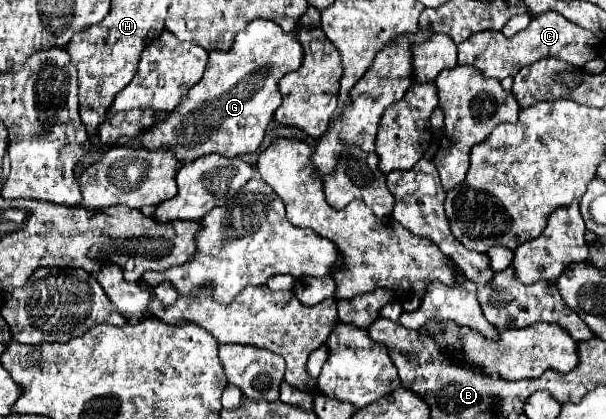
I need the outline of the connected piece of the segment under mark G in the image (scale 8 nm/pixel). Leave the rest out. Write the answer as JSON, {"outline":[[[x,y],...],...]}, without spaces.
{"outline":[[[255,19],[245,31],[237,33],[229,51],[209,51],[203,79],[191,87],[187,97],[163,121],[143,131],[137,139],[119,139],[115,145],[149,151],[163,147],[169,149],[179,163],[195,161],[209,153],[223,157],[253,153],[259,149],[265,129],[281,105],[279,79],[299,69],[301,59],[303,49],[293,33],[285,35],[275,23]]]}

